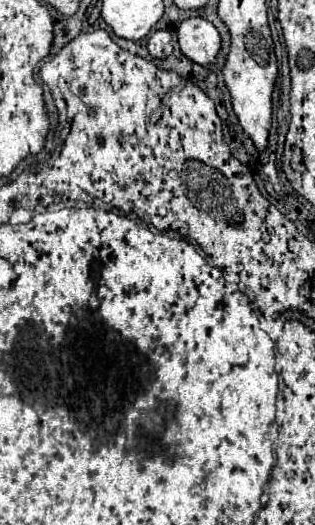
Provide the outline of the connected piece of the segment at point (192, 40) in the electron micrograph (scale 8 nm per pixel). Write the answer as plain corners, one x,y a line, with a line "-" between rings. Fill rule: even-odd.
201,16
183,20
177,28
177,38
181,52
201,66
211,64
221,48
221,36
217,28

